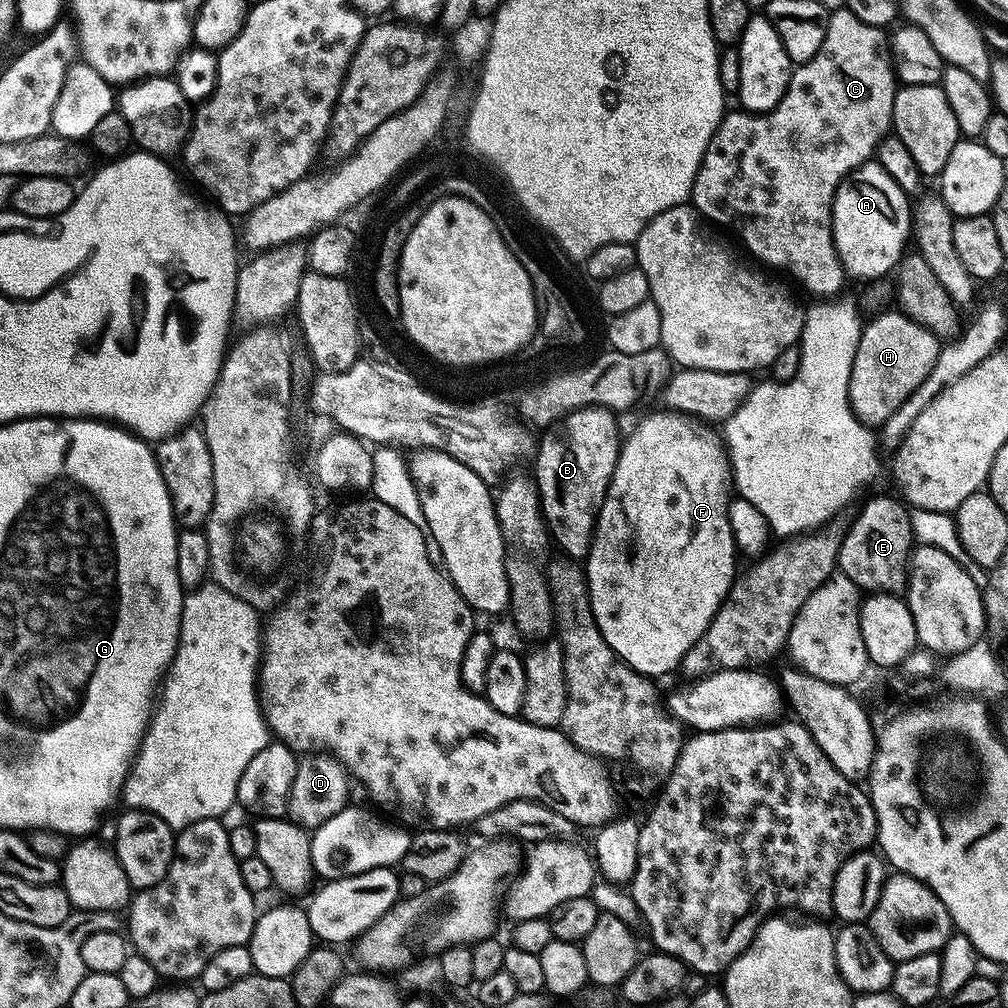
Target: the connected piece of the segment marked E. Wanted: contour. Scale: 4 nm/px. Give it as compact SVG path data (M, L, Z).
M876 496L873 500L866 501L861 506L856 521L849 526L848 533L843 533L840 541L839 571L848 575L860 590L868 594L900 594L908 587L909 556L914 549L912 518L909 509L897 500L891 500L888 496Z

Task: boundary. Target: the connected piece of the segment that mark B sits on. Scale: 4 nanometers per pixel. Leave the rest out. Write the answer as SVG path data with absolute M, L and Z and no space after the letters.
M579 408L563 416L547 429L548 432L540 440L540 449L536 452L536 472L534 479L536 489L540 492L540 509L544 511L544 522L548 525L551 539L574 559L583 561L592 545L592 533L596 530L596 519L600 513L602 502L608 493L610 478L614 474L614 466L620 457L622 432L616 429L617 417L607 408Z

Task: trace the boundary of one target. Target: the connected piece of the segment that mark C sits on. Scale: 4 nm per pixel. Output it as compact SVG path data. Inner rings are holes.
M841 6L835 10L829 11L826 16L828 25L826 34L822 38L822 46L818 46L818 54L810 58L806 63L799 65L793 71L786 94L768 112L750 112L747 110L729 111L720 125L716 127L716 133L710 138L706 146L706 154L698 166L698 174L692 183L692 195L690 204L701 217L713 220L716 224L737 224L740 227L740 236L744 239L744 244L748 247L748 252L752 256L757 256L764 264L769 264L772 268L781 268L784 272L789 272L802 287L808 292L813 292L816 298L832 298L835 292L843 286L846 281L844 264L840 261L840 255L834 242L832 233L832 207L836 191L846 177L856 168L869 163L877 155L880 144L885 136L889 135L892 128L892 111L894 110L894 98L898 81L894 75L894 70L890 65L889 59L880 53L880 44L882 48L881 29L872 24L862 22L847 6Z

